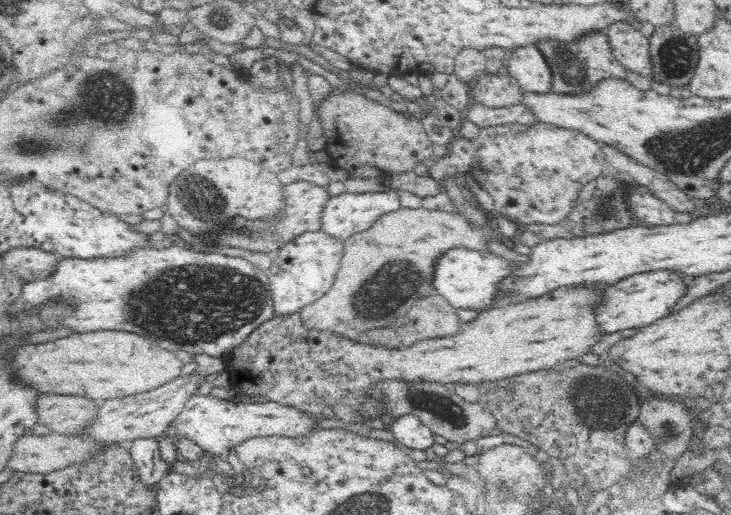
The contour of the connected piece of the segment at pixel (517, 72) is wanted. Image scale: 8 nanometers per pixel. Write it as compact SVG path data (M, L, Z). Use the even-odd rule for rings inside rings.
M534 46L514 50L508 60L507 73L514 77L524 92L550 94L552 92L552 72L546 64L542 52Z

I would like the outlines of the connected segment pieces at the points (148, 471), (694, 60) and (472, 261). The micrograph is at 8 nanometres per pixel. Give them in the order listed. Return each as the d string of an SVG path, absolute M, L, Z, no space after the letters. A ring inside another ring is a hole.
M155 438L138 439L127 444L140 480L146 489L156 490L157 484L168 473L174 472L173 465L161 458L158 442Z
M676 25L656 27L649 37L649 49L653 64L653 80L675 87L686 87L694 76L699 61L699 44L697 37L683 32Z
M450 250L438 260L433 282L438 294L444 296L454 308L496 308L498 304L494 300L498 298L498 282L510 274L512 264L500 256L494 256L490 252L482 254L472 250Z

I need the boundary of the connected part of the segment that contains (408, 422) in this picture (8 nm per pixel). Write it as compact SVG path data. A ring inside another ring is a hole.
M407 414L397 418L388 425L386 435L390 439L395 439L408 449L426 452L436 444L433 433L428 426L416 417Z

